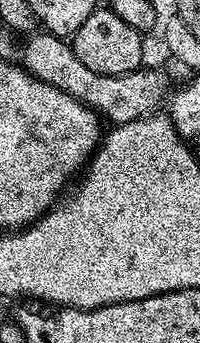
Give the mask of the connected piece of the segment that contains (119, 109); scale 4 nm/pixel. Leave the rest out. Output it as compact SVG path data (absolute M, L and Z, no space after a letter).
M39 31L27 36L25 41L26 46L22 49L20 61L27 73L52 87L60 87L60 91L72 95L80 103L84 103L89 109L93 109L99 118L106 120L107 117L108 120L115 121L115 126L124 126L130 121L138 120L139 117L149 117L151 113L161 106L158 104L166 97L166 89L162 86L161 75L156 70L149 69L149 67L143 67L135 73L125 73L119 77L100 75L96 71L84 67L84 63L80 63L80 59L76 59L73 48L63 38L54 37L51 33L45 31Z

